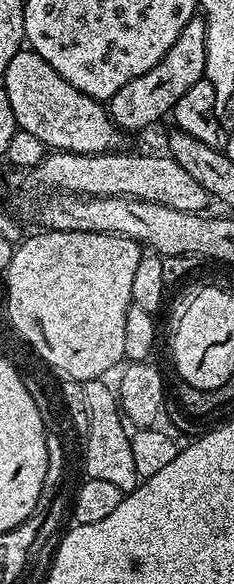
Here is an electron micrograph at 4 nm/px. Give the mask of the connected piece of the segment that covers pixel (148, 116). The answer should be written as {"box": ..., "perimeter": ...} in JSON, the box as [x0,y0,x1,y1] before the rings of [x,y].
{"box":[108,17,206,131],"perimeter":[[[195,17],[180,29],[180,37],[176,37],[176,45],[148,69],[148,73],[140,73],[124,89],[120,89],[108,100],[110,120],[119,131],[142,131],[153,123],[158,123],[162,118],[169,116],[174,107],[192,89],[192,85],[203,82],[206,73],[206,21],[205,18]]]}

